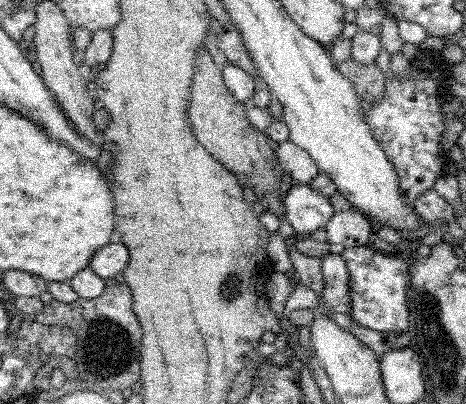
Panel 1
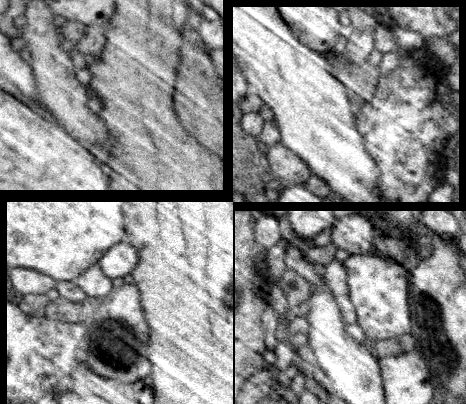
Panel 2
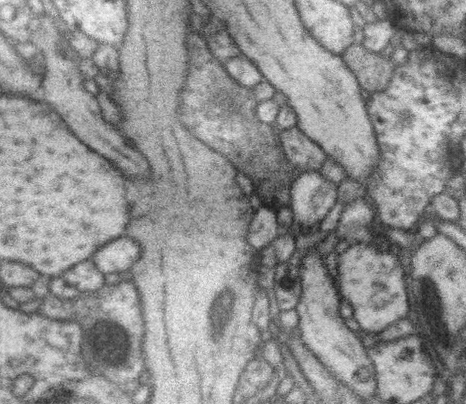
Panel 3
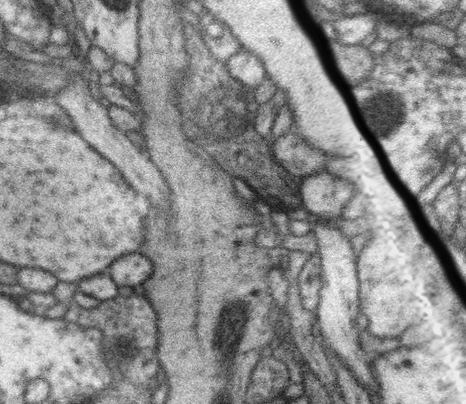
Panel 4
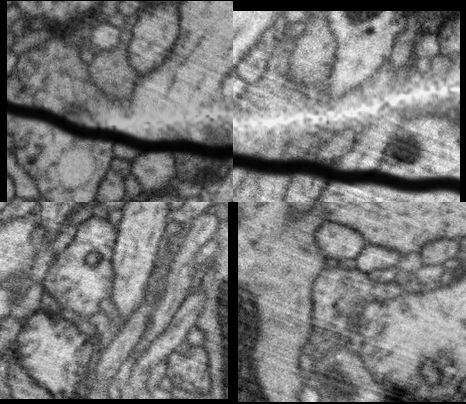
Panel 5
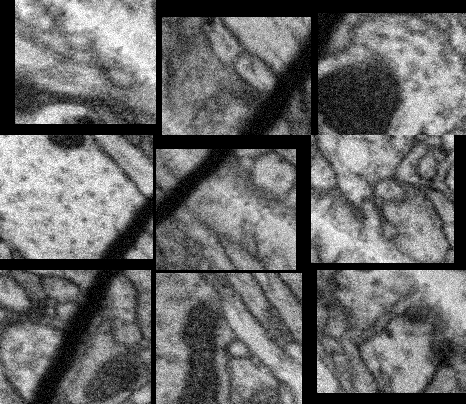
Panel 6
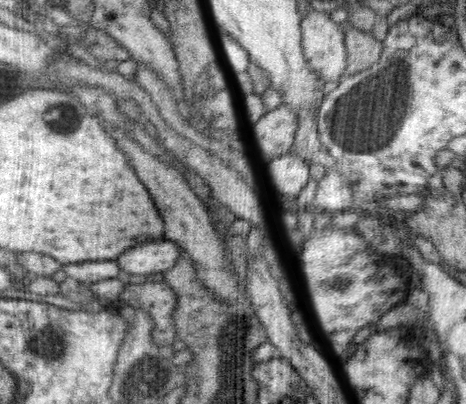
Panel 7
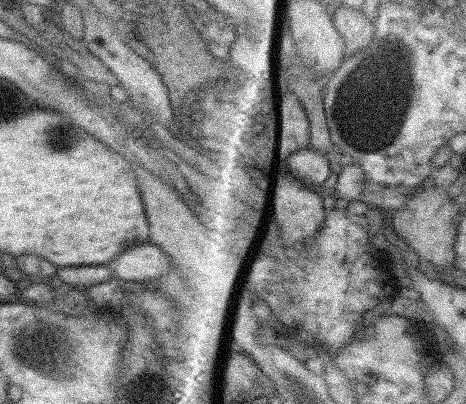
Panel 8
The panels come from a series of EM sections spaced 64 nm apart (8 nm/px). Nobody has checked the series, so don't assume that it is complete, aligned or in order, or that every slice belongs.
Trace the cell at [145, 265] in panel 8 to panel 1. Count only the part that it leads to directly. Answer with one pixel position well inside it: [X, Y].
[112, 259]

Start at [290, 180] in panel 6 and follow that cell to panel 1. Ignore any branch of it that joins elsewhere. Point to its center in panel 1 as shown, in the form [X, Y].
[306, 211]

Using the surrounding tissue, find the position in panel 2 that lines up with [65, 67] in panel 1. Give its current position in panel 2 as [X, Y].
[55, 55]

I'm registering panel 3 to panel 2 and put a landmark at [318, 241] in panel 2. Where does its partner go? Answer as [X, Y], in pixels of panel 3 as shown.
[316, 237]

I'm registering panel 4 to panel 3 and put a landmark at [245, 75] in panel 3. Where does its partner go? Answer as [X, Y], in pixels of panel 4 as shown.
[248, 78]

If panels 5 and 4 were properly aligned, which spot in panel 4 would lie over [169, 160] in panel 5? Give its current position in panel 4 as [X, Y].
[307, 182]

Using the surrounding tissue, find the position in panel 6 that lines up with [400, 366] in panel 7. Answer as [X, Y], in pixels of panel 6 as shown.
[425, 347]

